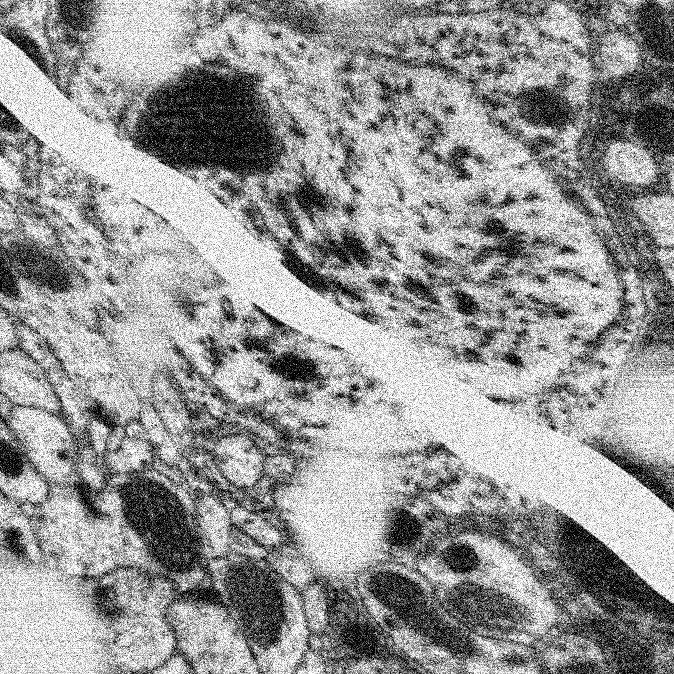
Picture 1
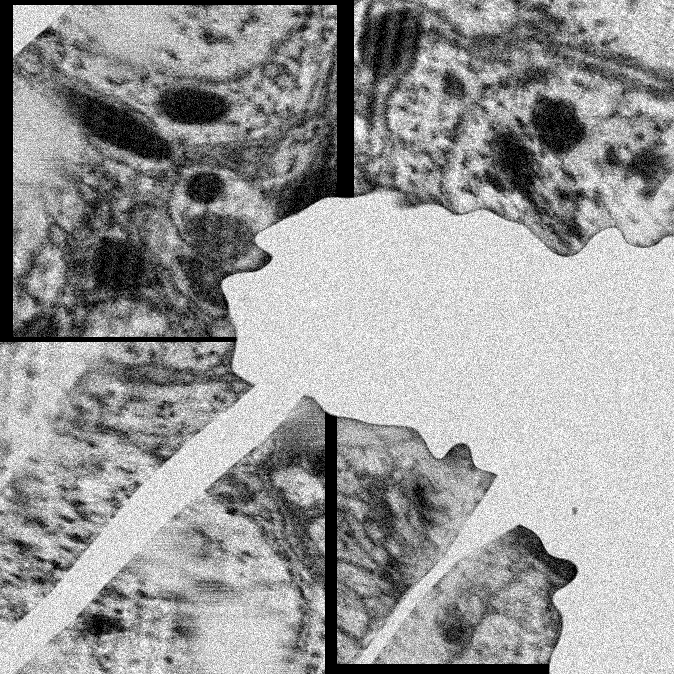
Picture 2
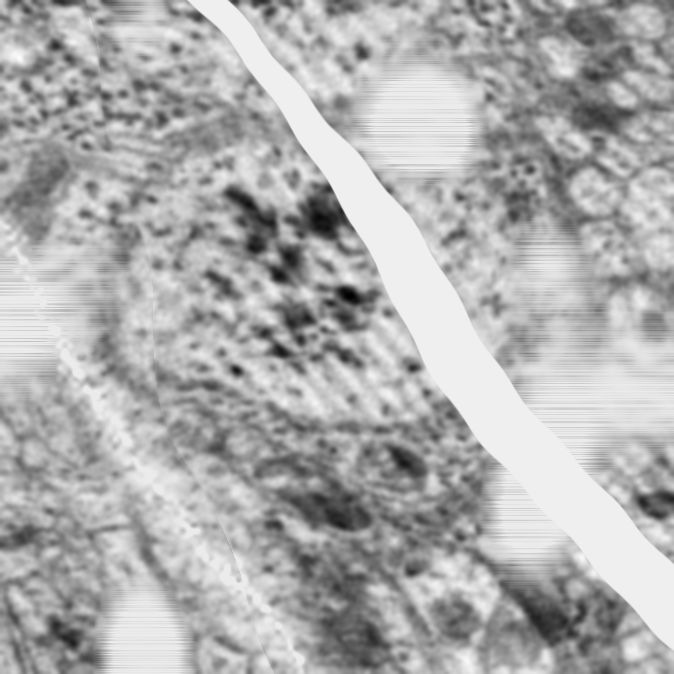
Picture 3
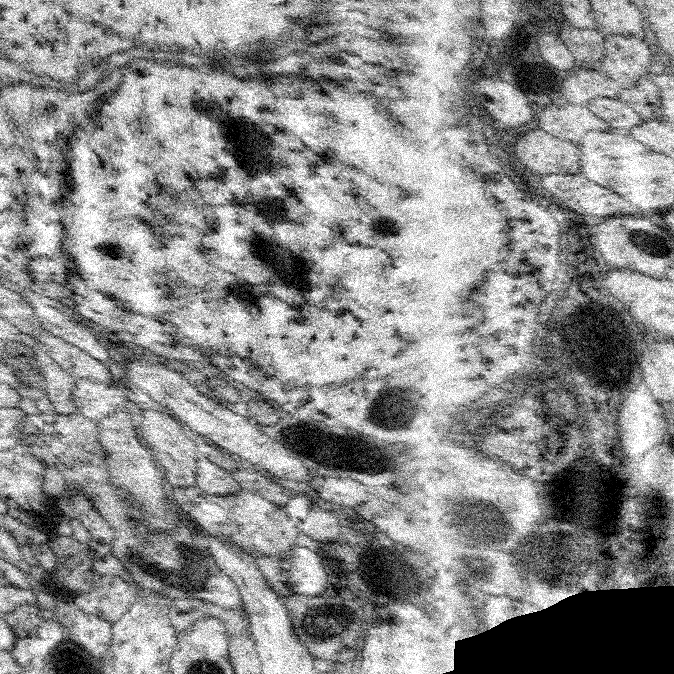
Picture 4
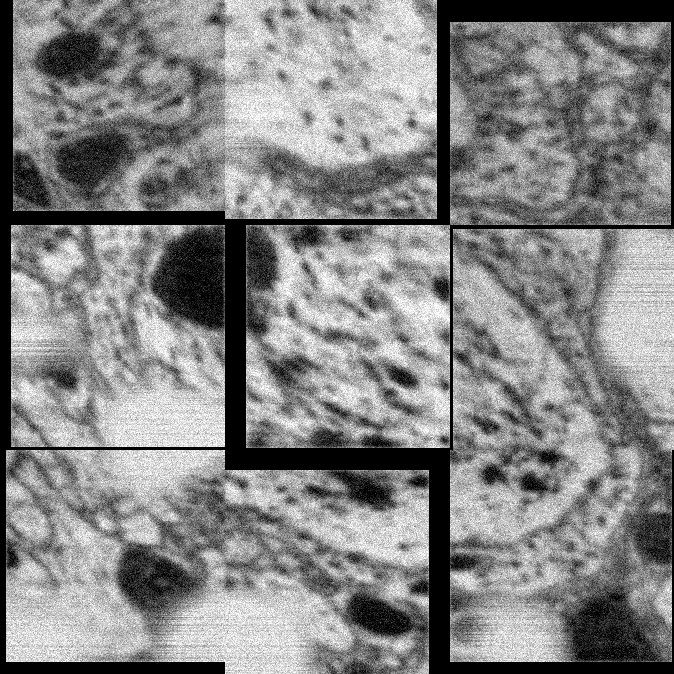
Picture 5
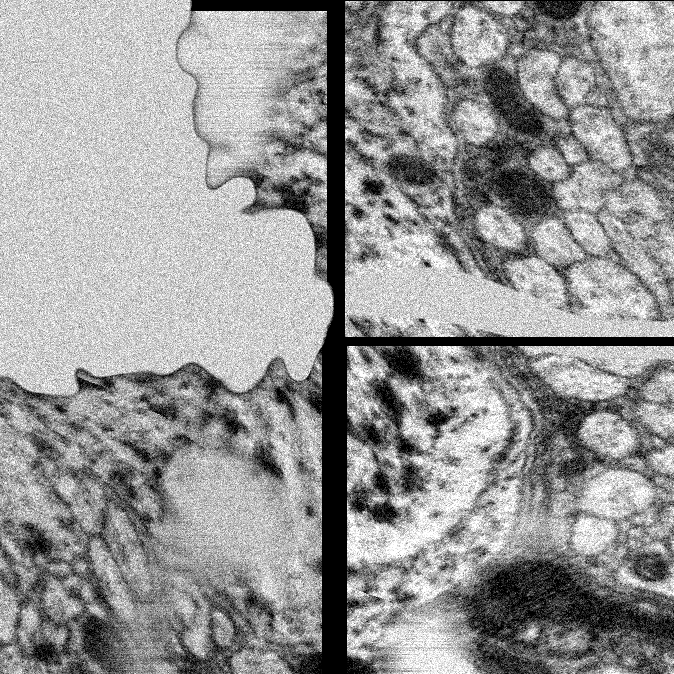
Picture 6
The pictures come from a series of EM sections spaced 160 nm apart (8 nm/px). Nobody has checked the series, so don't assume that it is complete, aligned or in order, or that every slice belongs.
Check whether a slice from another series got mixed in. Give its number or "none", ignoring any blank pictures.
none

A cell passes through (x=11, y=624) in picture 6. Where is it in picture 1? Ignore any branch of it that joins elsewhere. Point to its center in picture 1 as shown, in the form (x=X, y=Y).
(x=50, y=443)

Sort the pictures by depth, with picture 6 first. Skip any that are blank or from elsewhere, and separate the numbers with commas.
6, 1, 5, 2, 4, 3

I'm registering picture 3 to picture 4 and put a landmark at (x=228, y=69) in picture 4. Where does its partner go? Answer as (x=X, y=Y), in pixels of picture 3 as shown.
(x=251, y=132)

